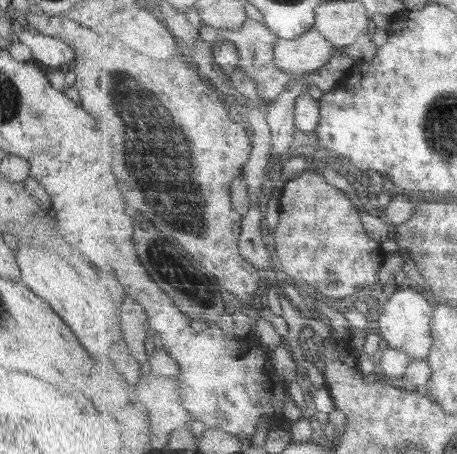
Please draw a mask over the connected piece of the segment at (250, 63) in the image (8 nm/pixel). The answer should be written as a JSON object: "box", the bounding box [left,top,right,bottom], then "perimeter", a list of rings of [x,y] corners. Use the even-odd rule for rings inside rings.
{"box":[199,18,295,105],"perimeter":[[[248,18],[244,25],[236,30],[216,29],[215,27],[202,22],[199,31],[201,37],[212,45],[216,45],[216,42],[230,42],[236,46],[236,50],[238,50],[237,52],[240,56],[239,67],[242,71],[245,71],[251,79],[257,82],[258,95],[262,100],[271,101],[270,105],[274,104],[276,98],[280,97],[280,94],[287,90],[287,85],[289,85],[291,79],[295,79],[295,76],[283,72],[273,62],[275,54],[274,46],[276,46],[278,37],[264,21],[260,22]]]}

